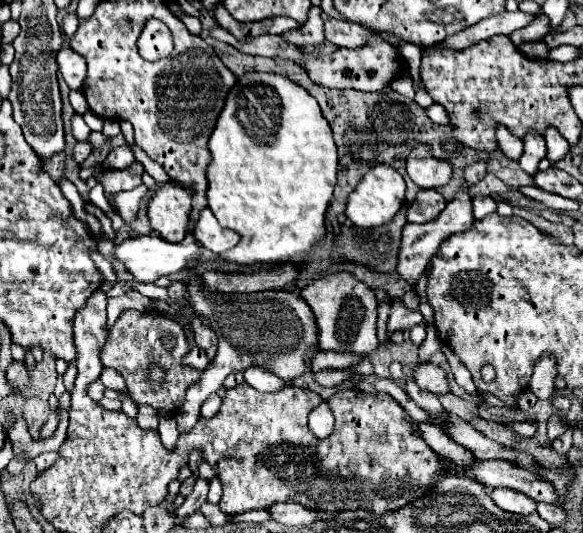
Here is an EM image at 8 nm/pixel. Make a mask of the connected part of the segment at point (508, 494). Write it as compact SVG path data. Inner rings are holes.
M497 487L491 493L493 501L497 503L499 509L509 511L509 513L517 513L517 515L529 515L535 511L535 501L529 499L527 495L513 491L513 489L505 489L505 487Z

